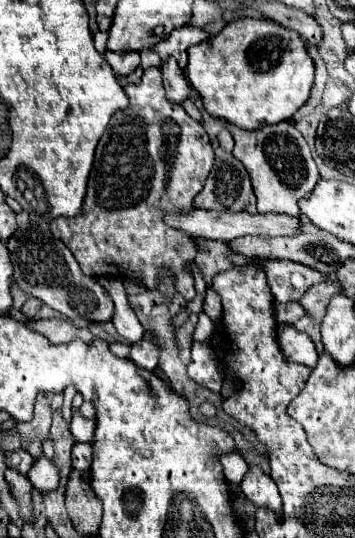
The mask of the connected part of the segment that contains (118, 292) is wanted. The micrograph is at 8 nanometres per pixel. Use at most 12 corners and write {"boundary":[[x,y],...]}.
{"boundary":[[97,280],[113,299],[112,323],[130,343],[140,341],[144,328],[130,307],[123,280]]}

